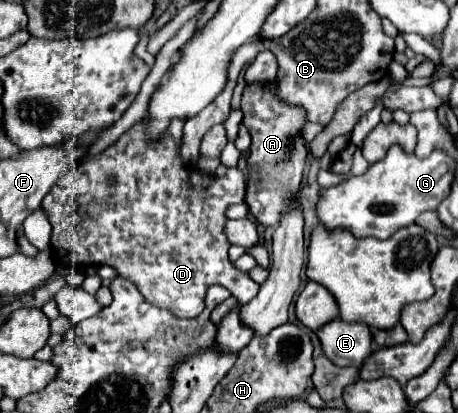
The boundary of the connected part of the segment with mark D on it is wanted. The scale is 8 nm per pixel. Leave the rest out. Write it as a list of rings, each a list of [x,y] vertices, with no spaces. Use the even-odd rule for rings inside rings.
[[[172,123],[172,135],[164,139],[164,143],[144,143],[144,135],[132,127],[126,131],[112,147],[102,151],[98,157],[84,161],[78,169],[64,175],[56,187],[44,197],[42,207],[48,211],[48,219],[52,223],[52,253],[56,263],[64,265],[64,253],[68,255],[68,263],[72,265],[112,265],[122,277],[132,279],[140,293],[156,307],[172,311],[176,317],[194,317],[204,309],[204,293],[208,285],[222,285],[240,303],[248,303],[256,297],[260,285],[254,283],[248,273],[238,271],[228,257],[230,243],[224,239],[224,219],[226,207],[232,203],[242,203],[246,193],[246,179],[240,169],[228,169],[224,177],[210,177],[192,167],[192,171],[184,171],[184,167],[176,167],[176,143],[180,143],[184,123]],[[108,171],[116,171],[116,179],[120,179],[120,187],[116,191],[104,191],[104,179],[108,179]],[[80,203],[92,203],[92,223],[80,223],[76,219],[76,207]]]

